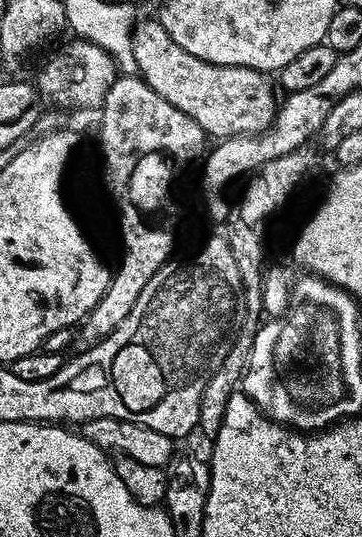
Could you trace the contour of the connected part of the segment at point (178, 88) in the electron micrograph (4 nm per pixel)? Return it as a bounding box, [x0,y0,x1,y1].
[133,17,279,136]

